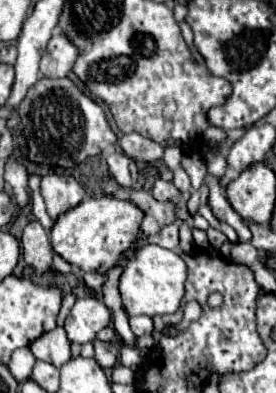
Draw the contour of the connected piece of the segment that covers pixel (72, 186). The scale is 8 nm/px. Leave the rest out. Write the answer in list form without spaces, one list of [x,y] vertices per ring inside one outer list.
[[[49,172],[41,178],[41,194],[47,204],[49,216],[55,220],[57,214],[77,206],[83,200],[81,184],[67,172]]]

